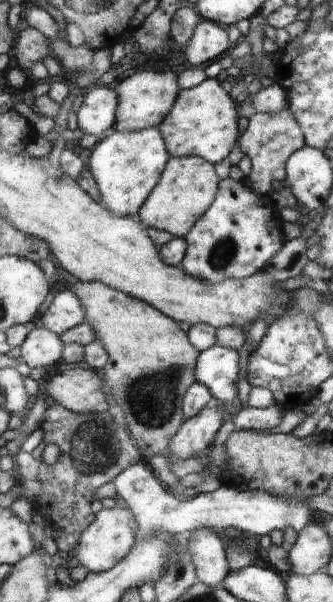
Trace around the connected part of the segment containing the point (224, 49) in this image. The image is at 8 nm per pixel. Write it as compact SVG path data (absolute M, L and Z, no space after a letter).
M202 19L184 50L187 62L193 66L202 66L216 56L227 54L231 46L226 29L214 21Z

